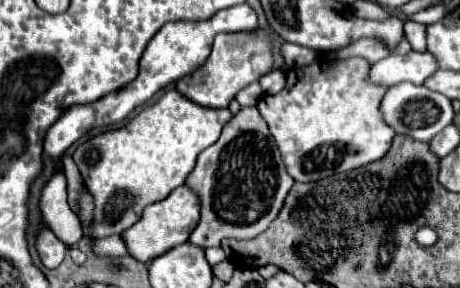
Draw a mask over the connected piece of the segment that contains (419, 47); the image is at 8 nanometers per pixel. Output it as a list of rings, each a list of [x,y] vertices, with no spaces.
[[[407,21],[404,25],[404,32],[413,50],[418,52],[426,51],[426,27],[414,21]]]

